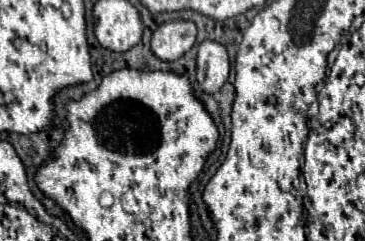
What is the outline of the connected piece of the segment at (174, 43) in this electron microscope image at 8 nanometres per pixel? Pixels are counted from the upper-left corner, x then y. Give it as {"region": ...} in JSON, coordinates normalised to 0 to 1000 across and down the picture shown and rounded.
{"region":[[[463,91],[436,108],[414,158],[414,207],[436,249],[474,257],[534,183],[540,116],[529,91]]]}

